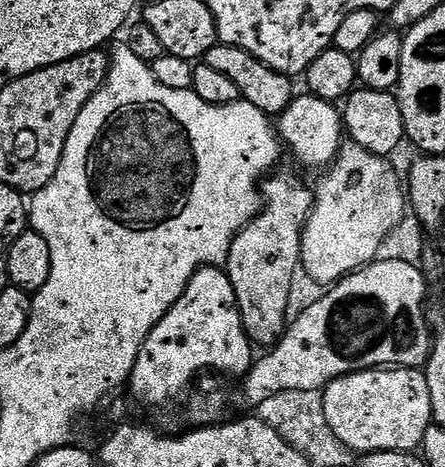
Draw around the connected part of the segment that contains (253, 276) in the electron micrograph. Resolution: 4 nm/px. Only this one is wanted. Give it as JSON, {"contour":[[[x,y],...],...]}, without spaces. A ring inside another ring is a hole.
{"contour":[[[273,173],[263,183],[262,209],[232,241],[226,263],[244,330],[253,344],[264,348],[275,346],[285,332],[290,282],[298,276],[300,266],[300,236],[312,214],[314,201],[309,187],[307,190],[292,174],[280,173]]]}

